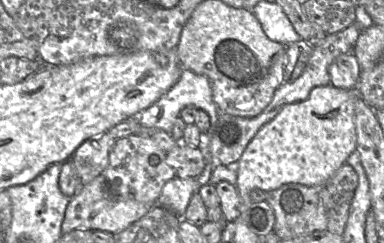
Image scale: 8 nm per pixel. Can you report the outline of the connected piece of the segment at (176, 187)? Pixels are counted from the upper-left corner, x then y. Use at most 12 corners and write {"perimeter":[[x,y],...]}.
{"perimeter":[[174,177],[157,204],[183,218],[196,179]]}

